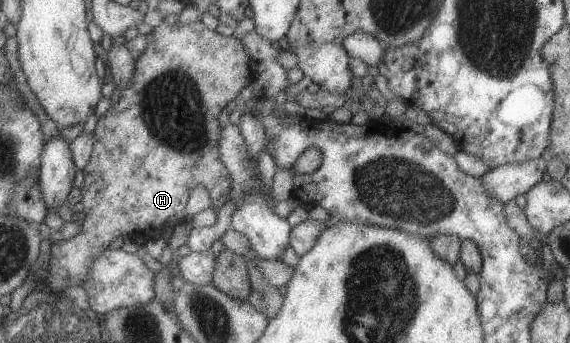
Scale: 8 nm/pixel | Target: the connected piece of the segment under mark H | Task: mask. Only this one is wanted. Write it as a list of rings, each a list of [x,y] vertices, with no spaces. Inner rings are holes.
[[[202,20],[192,23],[176,23],[174,25],[168,25],[162,23],[160,26],[156,26],[149,34],[146,34],[148,39],[146,53],[142,53],[136,60],[134,68],[134,77],[132,77],[132,83],[130,87],[124,87],[120,90],[120,101],[110,106],[110,109],[100,117],[97,121],[97,126],[94,132],[94,147],[92,157],[88,160],[86,167],[83,169],[83,175],[85,180],[81,187],[81,202],[84,205],[84,213],[86,219],[82,223],[80,233],[77,233],[70,239],[64,239],[64,241],[54,241],[51,243],[51,257],[49,259],[47,270],[48,277],[45,280],[45,288],[57,293],[63,294],[64,291],[76,285],[83,286],[88,281],[88,273],[92,269],[92,263],[96,261],[97,257],[100,257],[104,251],[110,247],[110,243],[116,238],[128,237],[132,233],[146,233],[146,235],[154,235],[154,233],[160,233],[160,229],[165,231],[164,227],[170,223],[170,221],[181,222],[186,220],[186,203],[188,203],[188,197],[194,188],[198,185],[208,191],[211,200],[211,207],[219,209],[230,198],[230,187],[232,180],[230,179],[228,170],[222,160],[220,159],[219,152],[219,139],[221,138],[221,127],[219,122],[220,113],[230,101],[238,98],[240,92],[250,81],[250,57],[248,57],[248,51],[244,47],[244,42],[239,36],[224,36],[218,33],[216,30],[211,30],[204,26]]]

